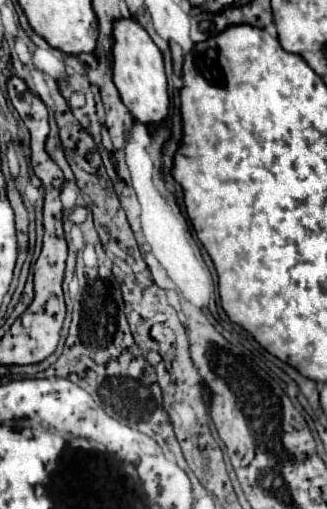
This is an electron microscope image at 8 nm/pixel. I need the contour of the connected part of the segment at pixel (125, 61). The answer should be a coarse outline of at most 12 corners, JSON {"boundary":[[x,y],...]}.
{"boundary":[[136,20],[114,22],[114,84],[134,120],[170,112],[164,60]]}

